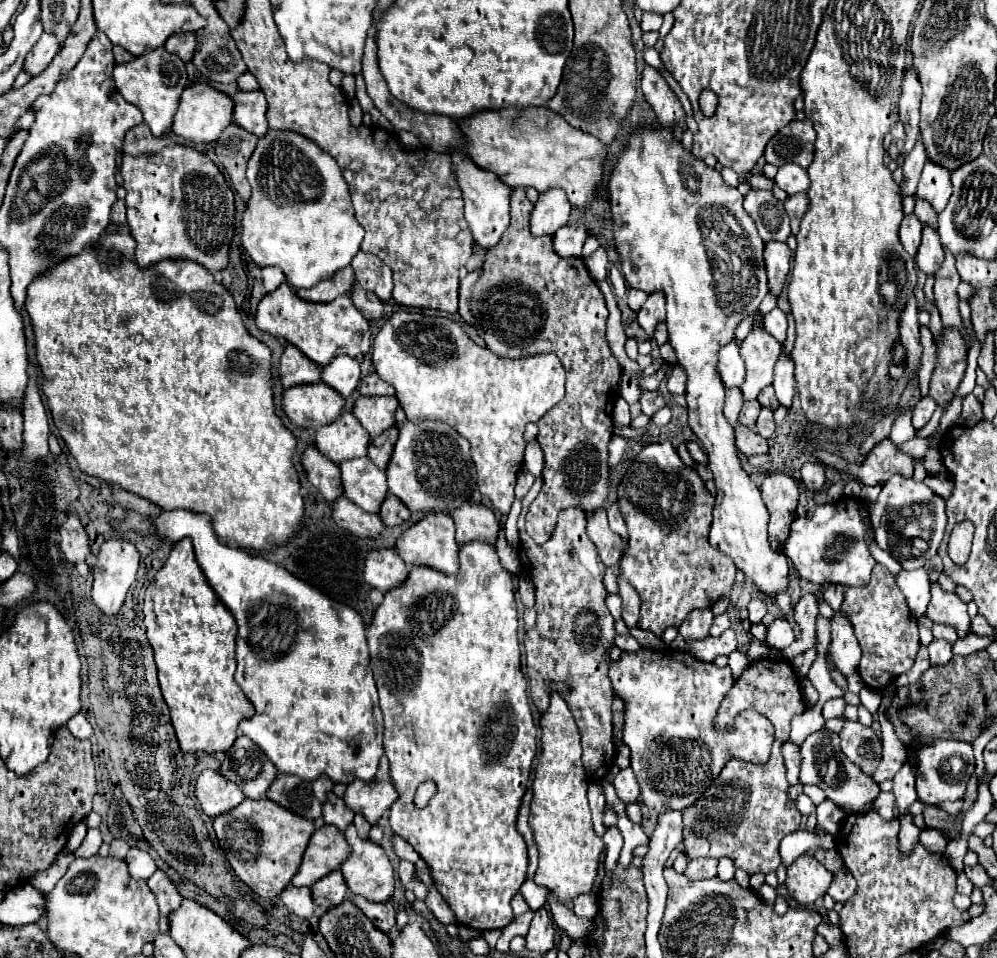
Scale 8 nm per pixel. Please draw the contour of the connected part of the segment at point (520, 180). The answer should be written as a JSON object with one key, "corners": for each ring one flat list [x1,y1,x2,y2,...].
{"corners":[[516,108,506,110,486,110,480,114,474,114,460,122,462,132,468,136,468,154,472,162,482,166,484,170,490,170,498,174,506,184,510,186,534,186,538,192,546,192,550,188,562,188,568,194,568,200,574,208,588,208,592,202,598,200,598,192,602,188,604,178,604,162,608,158,608,146,596,140,594,136,588,136,584,132,578,132,558,112,550,108,526,108,526,112,518,112]]}

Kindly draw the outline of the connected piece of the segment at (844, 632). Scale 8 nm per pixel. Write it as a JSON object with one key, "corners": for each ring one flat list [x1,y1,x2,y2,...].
{"corners":[[836,612,830,622,832,622,832,642,828,652,836,668,844,676,850,676,856,672,860,662,860,644,854,636,854,628,850,620,846,620,846,612]]}

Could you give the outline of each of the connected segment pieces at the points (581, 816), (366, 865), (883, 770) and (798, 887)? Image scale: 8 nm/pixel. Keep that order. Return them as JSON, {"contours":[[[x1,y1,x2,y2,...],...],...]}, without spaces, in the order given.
{"contours":[[[556,692,550,698,550,708,542,714,542,754,532,782,534,798,530,806,530,828,540,852,540,864,534,882,550,888,560,902,572,902,580,894,596,890,600,856,606,852,604,842,592,828,588,808,588,780,582,766,582,746,576,720,568,704]],[[350,824,344,834,352,846,350,858,342,864,342,874,350,892,370,902,388,902,394,892,394,870,382,846,360,840,354,824]],[[890,696,882,698,880,704,880,724,882,724,882,764,876,768,874,772,874,780,884,782,884,780,892,780,898,770,906,764,908,754,906,754,906,746,902,744,902,740,898,740,892,724,886,720,886,716,882,716,882,712,890,706]],[[802,854,788,866,786,888,800,906,810,906,814,900,822,898,832,882,832,872,828,872,814,856]]]}

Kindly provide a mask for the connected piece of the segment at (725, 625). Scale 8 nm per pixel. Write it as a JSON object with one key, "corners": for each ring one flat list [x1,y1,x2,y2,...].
{"corners":[[724,612,724,614,720,614,720,616,716,616,714,618,714,624,712,624,712,628,710,628,710,636,720,636,724,630,728,630,730,628,730,618,728,618,728,614]]}

